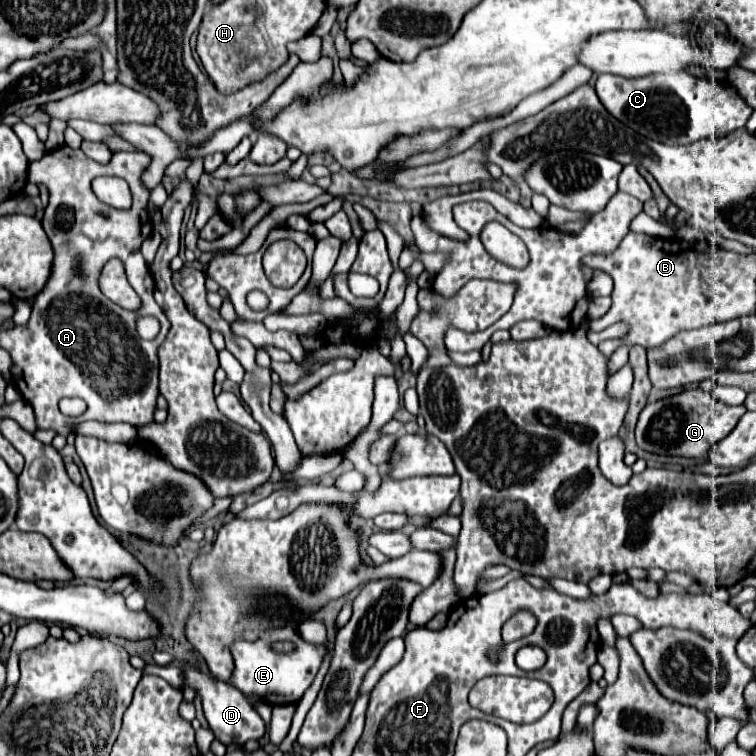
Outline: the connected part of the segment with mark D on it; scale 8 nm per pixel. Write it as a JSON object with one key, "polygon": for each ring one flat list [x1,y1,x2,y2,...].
{"polygon":[[184,667,184,677,186,677,186,685,194,687,196,693,202,697,202,705,204,705,204,715,208,719,208,725,214,733,214,737,218,741,222,741,224,745,244,745,250,739,262,739,266,733,266,725,262,721,262,717,256,713,254,705,232,685,222,683,212,679,210,675,204,675,200,671,196,671,194,667]]}

